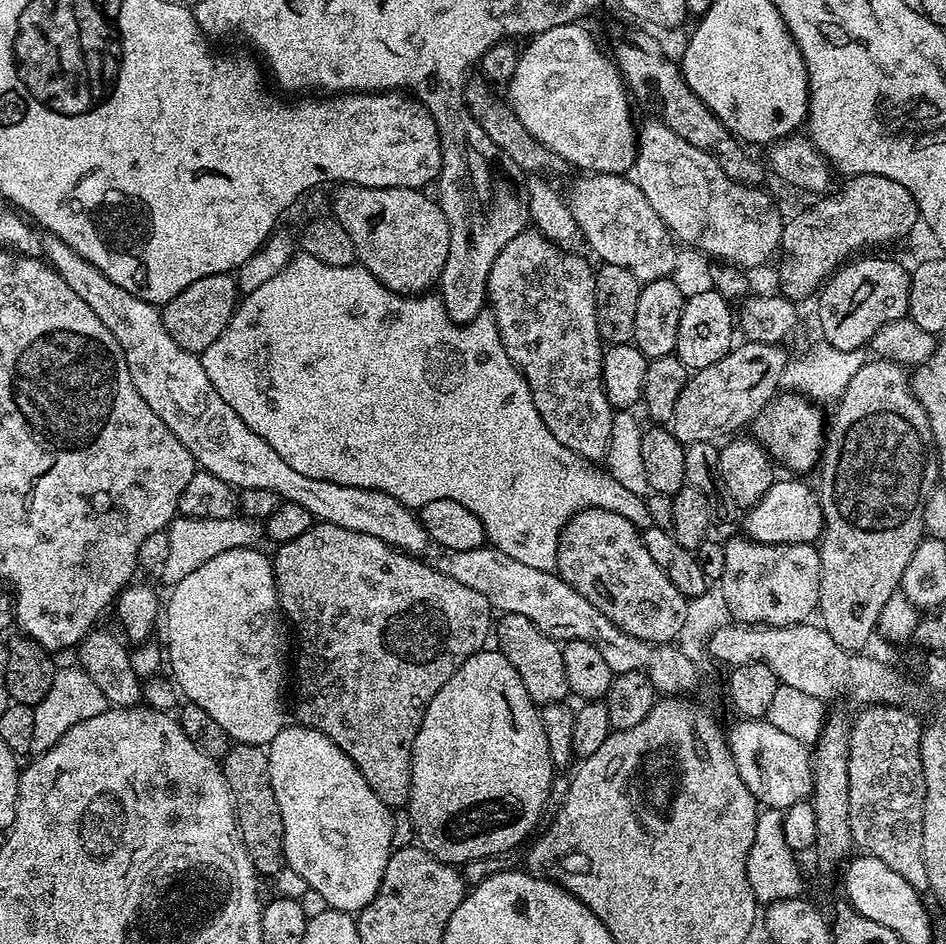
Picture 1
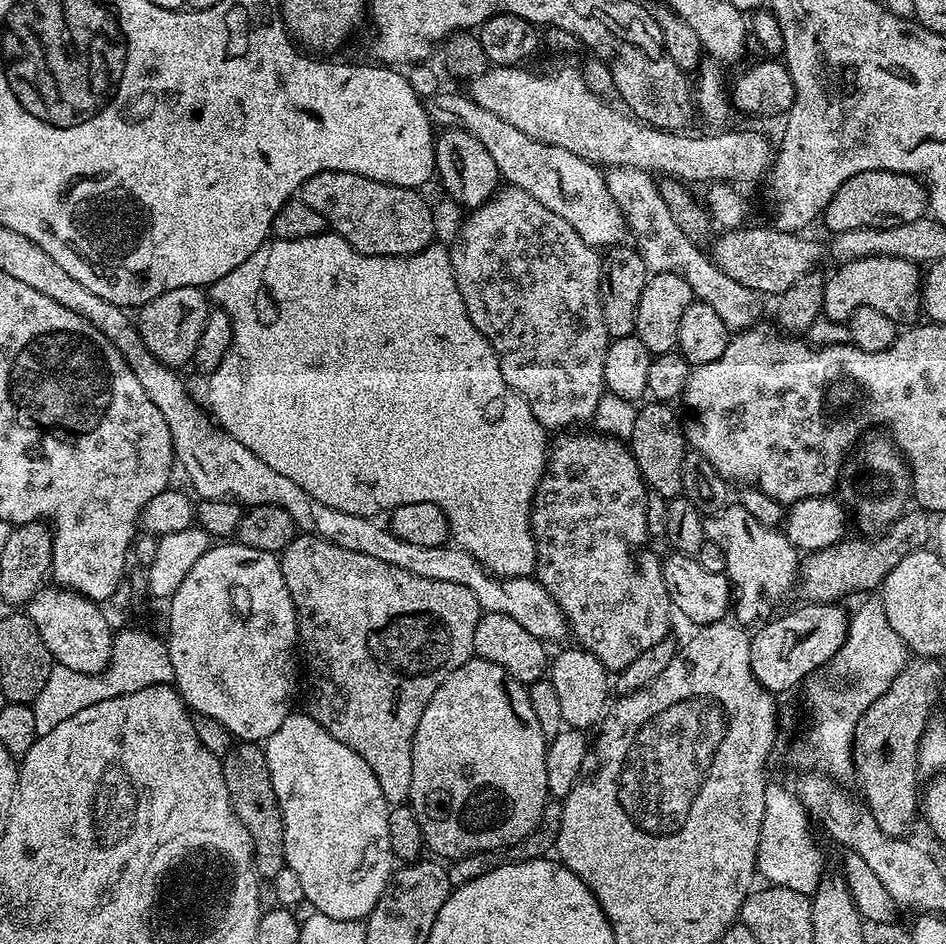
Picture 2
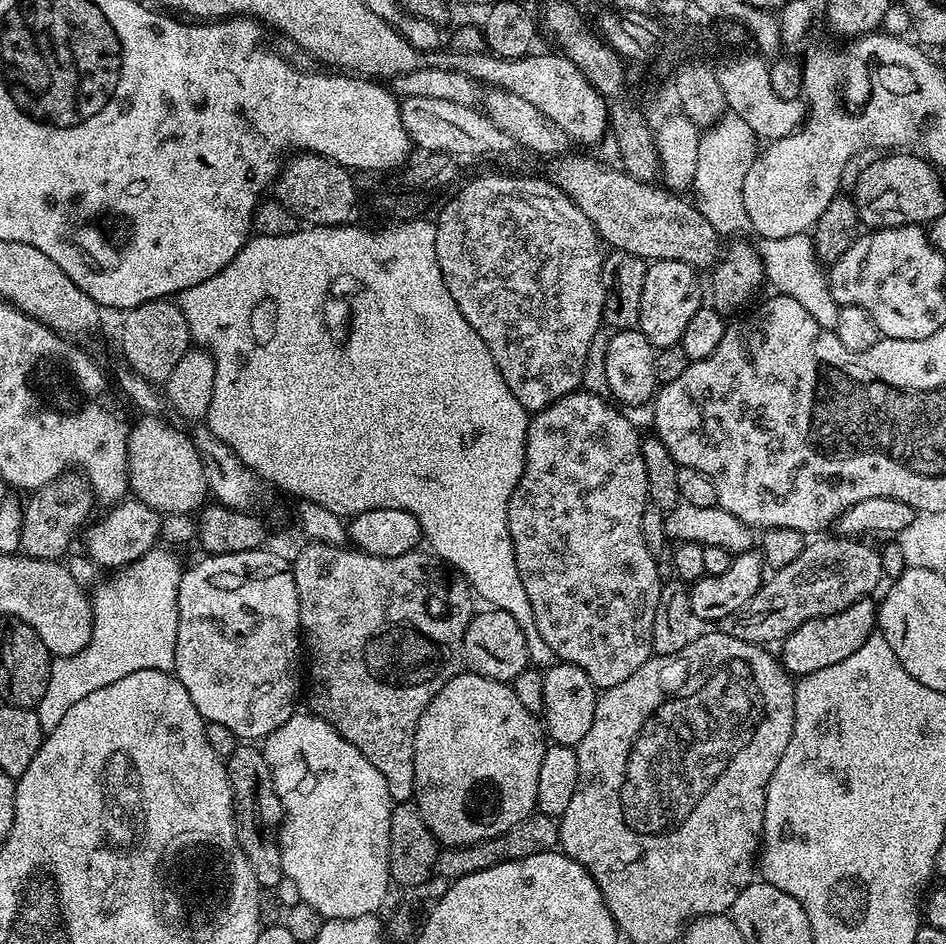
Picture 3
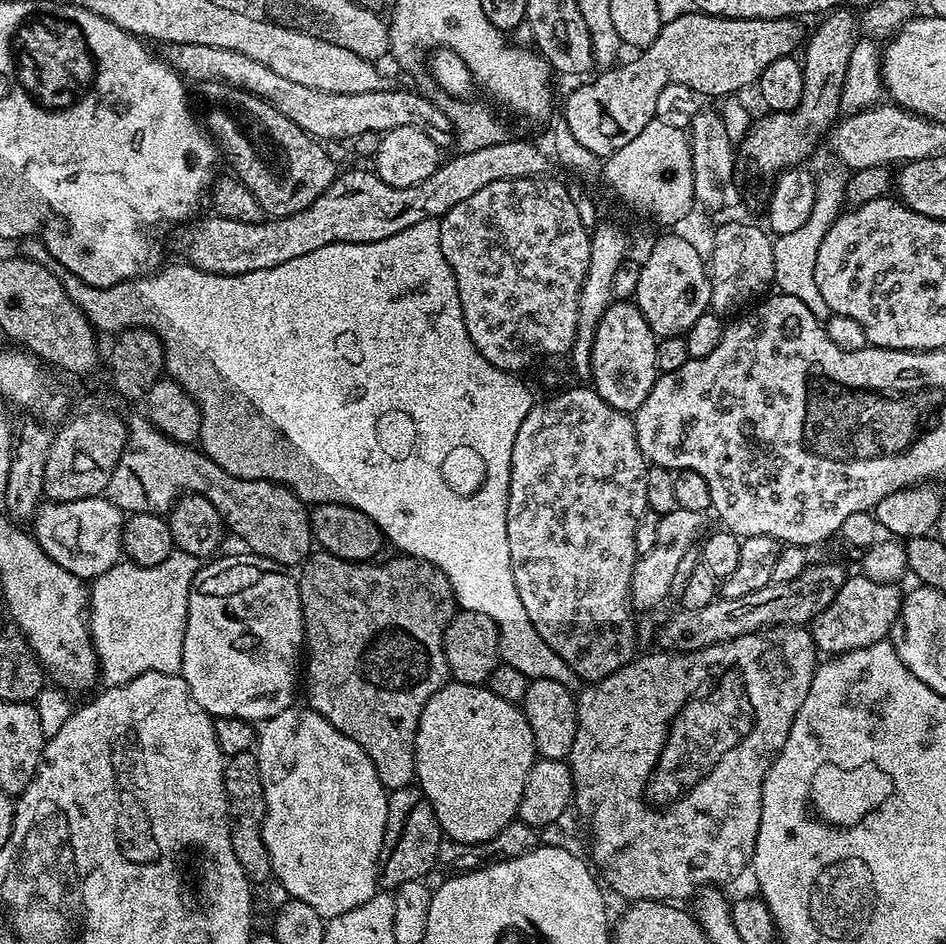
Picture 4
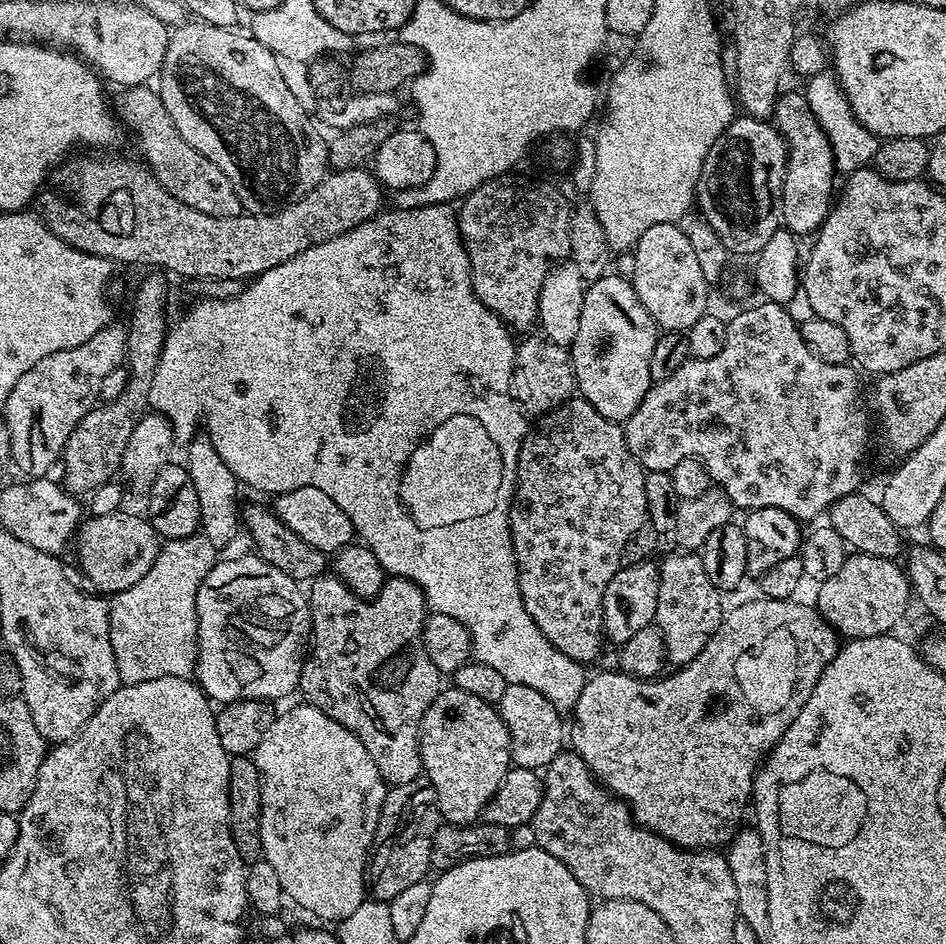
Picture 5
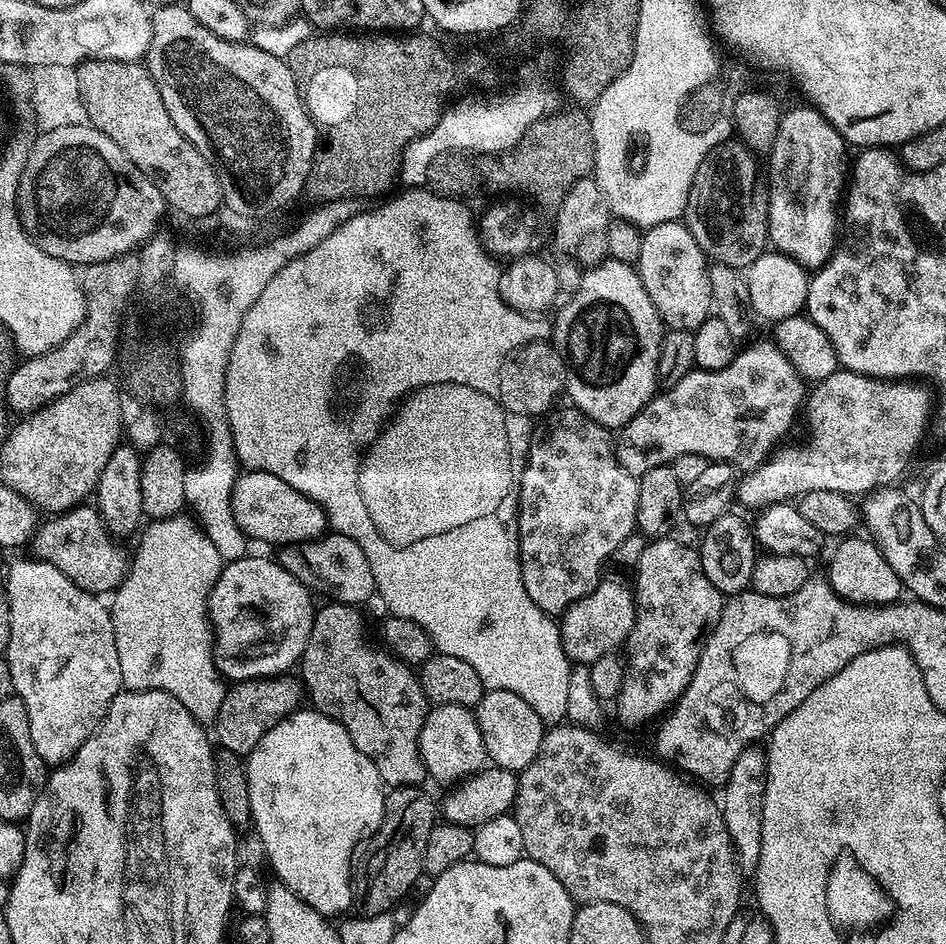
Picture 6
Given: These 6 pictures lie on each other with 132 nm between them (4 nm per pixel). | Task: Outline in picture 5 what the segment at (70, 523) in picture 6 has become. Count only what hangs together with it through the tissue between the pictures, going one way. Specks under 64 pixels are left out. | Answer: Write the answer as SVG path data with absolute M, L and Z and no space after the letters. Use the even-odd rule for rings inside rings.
M127 510L85 519L74 537L75 563L83 579L100 594L130 590L134 582L142 582L150 566L154 566L161 547L162 537L154 530L147 515L135 516Z

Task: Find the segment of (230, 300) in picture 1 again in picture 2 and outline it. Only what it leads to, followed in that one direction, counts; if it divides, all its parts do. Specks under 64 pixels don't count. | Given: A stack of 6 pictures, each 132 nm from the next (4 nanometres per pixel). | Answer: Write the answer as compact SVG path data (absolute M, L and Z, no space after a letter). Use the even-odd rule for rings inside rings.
M182 286L178 290L166 290L166 294L158 294L158 298L143 304L134 323L148 353L167 368L180 370L183 364L193 363L192 355L198 350L202 330L206 330L209 311L210 296L205 289Z

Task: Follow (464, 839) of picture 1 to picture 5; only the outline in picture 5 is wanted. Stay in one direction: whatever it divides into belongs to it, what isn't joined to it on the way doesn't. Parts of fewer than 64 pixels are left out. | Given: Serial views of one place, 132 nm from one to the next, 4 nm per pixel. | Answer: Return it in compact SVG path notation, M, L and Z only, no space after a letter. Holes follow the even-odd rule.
M455 686L445 687L434 698L434 702L426 710L426 714L420 723L420 763L422 765L423 775L434 786L434 794L438 802L438 810L441 817L450 824L475 824L484 815L484 807L493 800L496 792L502 786L508 769L513 767L512 763L512 743L510 742L510 734L506 730L506 724L502 722L499 711L493 705L486 703L482 698L478 698L475 694L466 694L466 690Z

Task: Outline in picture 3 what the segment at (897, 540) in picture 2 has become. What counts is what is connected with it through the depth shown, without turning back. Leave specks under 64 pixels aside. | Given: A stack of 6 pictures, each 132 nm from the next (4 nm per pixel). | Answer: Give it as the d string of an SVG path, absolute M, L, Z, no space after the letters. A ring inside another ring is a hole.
M816 538L813 542L805 543L802 554L798 554L798 558L794 558L794 562L790 562L790 566L785 568L777 568L765 579L764 585L758 590L758 594L754 594L754 598L750 598L750 602L746 602L746 606L742 606L742 610L734 610L734 614L730 614L725 620L719 621L719 631L730 634L730 638L738 638L747 644L758 644L761 646L772 646L772 643L783 642L790 634L794 634L794 630L798 630L798 626L802 626L802 622L810 622L814 618L822 618L830 614L838 614L838 610L846 610L846 606L850 606L854 602L871 597L872 591L879 586L880 580L884 576L882 562L880 561L880 552L875 548L872 549L870 545L864 544L868 542L861 542L856 538L835 538L836 540L820 540L824 538Z

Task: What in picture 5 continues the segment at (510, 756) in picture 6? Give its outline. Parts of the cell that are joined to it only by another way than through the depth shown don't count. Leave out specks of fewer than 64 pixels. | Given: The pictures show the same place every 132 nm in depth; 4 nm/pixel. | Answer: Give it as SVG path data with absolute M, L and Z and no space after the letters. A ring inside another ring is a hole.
M508 684L506 694L502 694L498 711L512 743L512 763L517 768L543 770L548 763L566 748L565 717L544 694L530 686Z

